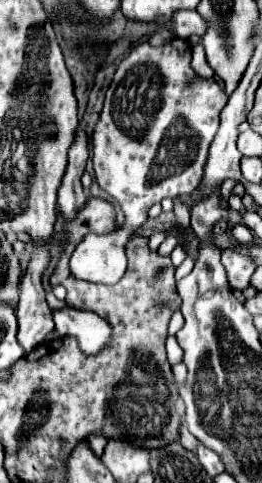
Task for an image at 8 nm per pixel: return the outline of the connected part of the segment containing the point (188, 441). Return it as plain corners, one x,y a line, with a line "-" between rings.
184,424
180,427
180,442
185,449
194,454
196,453
199,441
192,434
190,434

